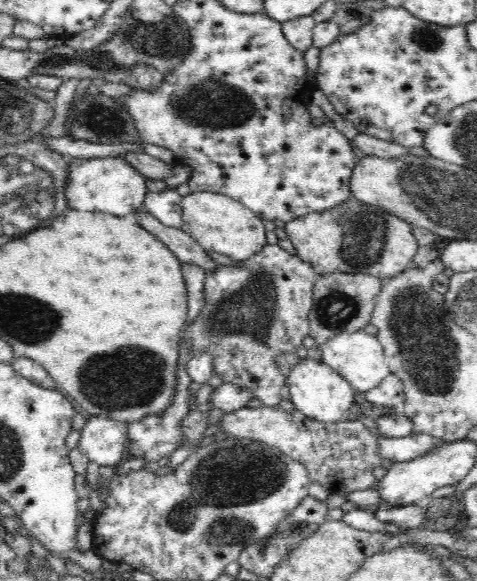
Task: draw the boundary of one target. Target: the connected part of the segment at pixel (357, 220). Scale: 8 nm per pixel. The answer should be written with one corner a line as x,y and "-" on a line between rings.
352,197
332,209
295,218
284,229
287,239
297,249
296,255
320,275
367,273
387,280
405,271
420,248
411,227
386,210

